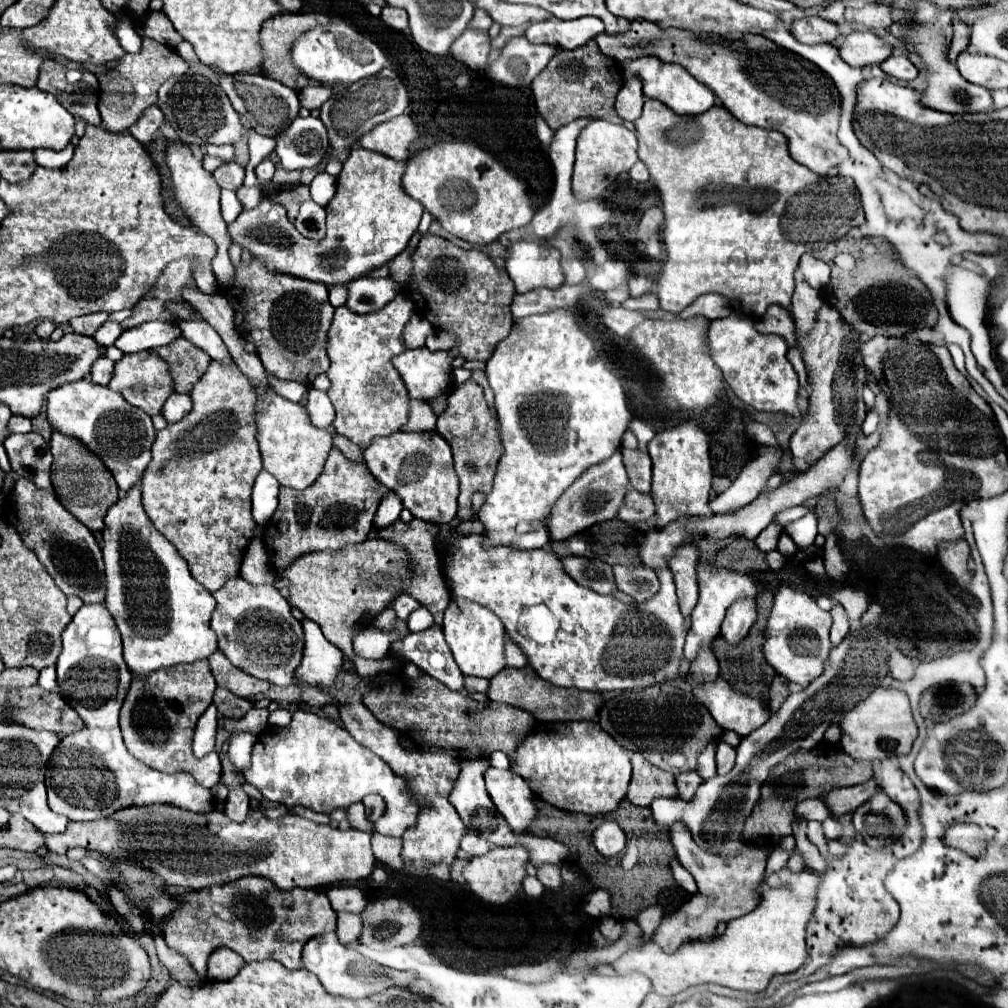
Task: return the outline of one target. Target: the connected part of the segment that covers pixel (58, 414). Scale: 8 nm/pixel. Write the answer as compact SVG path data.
M90 378L68 382L48 394L48 422L52 430L76 438L88 446L88 450L94 452L112 472L122 494L140 482L150 462L150 448L156 432L150 416L144 414L144 410L128 404L120 392L100 386Z

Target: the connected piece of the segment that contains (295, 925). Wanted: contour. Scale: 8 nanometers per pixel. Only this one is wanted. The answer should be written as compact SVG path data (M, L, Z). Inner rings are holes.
M240 878L224 886L210 886L180 896L180 908L164 924L164 938L172 950L190 962L200 982L204 982L208 958L218 948L230 948L246 962L272 958L286 968L296 970L302 966L300 954L304 944L310 938L332 930L336 930L336 912L324 892L302 888L282 892L270 880ZM236 904L244 904L242 918L236 912Z

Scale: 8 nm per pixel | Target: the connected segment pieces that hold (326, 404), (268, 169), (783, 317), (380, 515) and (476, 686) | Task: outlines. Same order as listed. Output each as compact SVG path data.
M310 390L306 396L306 412L310 416L310 422L320 428L330 428L334 422L334 406L326 392Z
M262 160L256 168L256 178L258 182L270 182L274 176L274 164L270 160Z
M770 306L766 314L762 316L762 320L754 322L754 328L762 334L782 334L784 336L786 332L794 332L794 322L788 310L780 306Z
M388 492L388 496L380 502L376 516L374 516L374 528L382 530L388 528L392 522L396 522L400 518L402 512L402 502L394 492Z
M466 676L464 678L464 690L468 694L474 694L474 692L486 692L488 690L488 680L484 678L476 678L476 676Z

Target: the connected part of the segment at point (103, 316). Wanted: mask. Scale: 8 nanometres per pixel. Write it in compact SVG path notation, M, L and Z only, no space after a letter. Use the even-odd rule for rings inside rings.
M96 312L96 314L72 318L70 326L72 326L72 330L74 330L76 334L92 336L92 334L98 330L98 326L102 326L106 320L108 320L108 314L106 314L106 312Z

